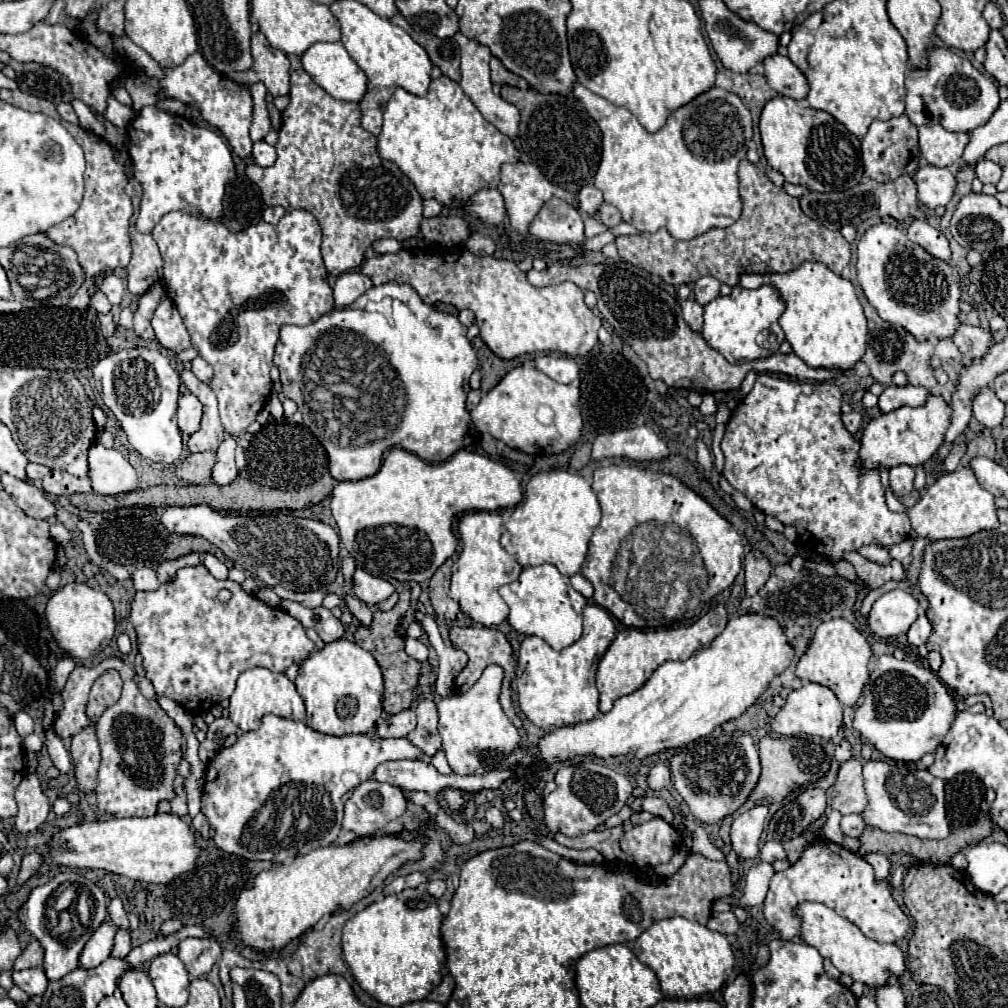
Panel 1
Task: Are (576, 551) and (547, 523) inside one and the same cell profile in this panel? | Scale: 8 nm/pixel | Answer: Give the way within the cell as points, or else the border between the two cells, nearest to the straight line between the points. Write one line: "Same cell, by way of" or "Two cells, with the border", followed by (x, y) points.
Same cell, by way of (549, 535)

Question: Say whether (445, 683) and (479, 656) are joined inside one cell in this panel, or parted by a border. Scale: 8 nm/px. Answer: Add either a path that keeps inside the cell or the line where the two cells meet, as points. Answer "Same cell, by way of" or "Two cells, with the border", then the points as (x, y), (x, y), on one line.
Two cells, with the border (451, 645), (463, 650), (469, 658), (466, 667), (458, 674), (454, 682), (455, 689)

